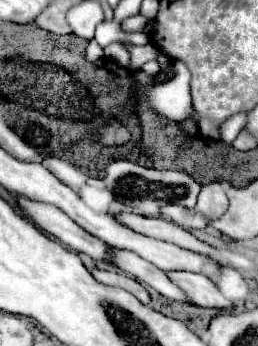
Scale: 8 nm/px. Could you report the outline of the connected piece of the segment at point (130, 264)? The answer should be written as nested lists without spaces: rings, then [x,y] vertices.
[[[109,248],[109,260],[113,266],[117,266],[119,270],[131,274],[133,278],[149,284],[151,288],[155,288],[159,294],[163,294],[165,298],[171,300],[179,300],[179,302],[189,302],[185,298],[185,294],[165,276],[163,270],[159,270],[157,266],[149,264],[147,260],[139,258],[137,254],[129,252],[129,250],[119,250],[119,248]]]

